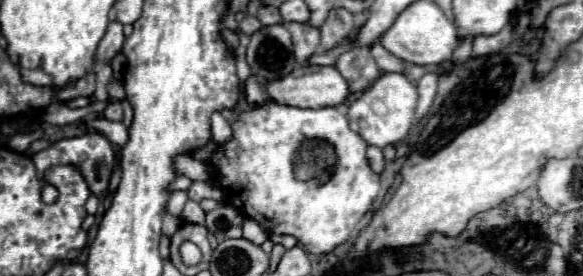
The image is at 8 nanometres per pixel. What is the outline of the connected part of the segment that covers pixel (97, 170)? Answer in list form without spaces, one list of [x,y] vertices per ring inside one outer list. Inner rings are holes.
[[[87,132],[83,136],[63,138],[59,142],[51,144],[49,148],[37,152],[33,156],[33,162],[35,162],[35,166],[37,166],[39,172],[45,172],[49,166],[57,166],[57,164],[77,166],[77,170],[83,174],[83,178],[85,178],[91,194],[95,194],[97,198],[101,198],[103,192],[109,186],[109,178],[111,178],[111,172],[113,172],[113,166],[115,166],[115,152],[113,152],[111,142],[103,134],[99,134],[99,132]]]

